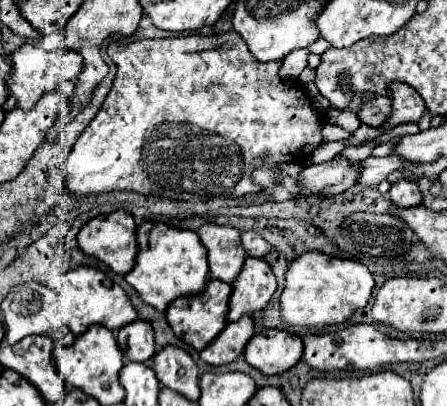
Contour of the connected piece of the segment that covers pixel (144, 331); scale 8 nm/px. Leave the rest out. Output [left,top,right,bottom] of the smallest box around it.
[118,320,154,362]

